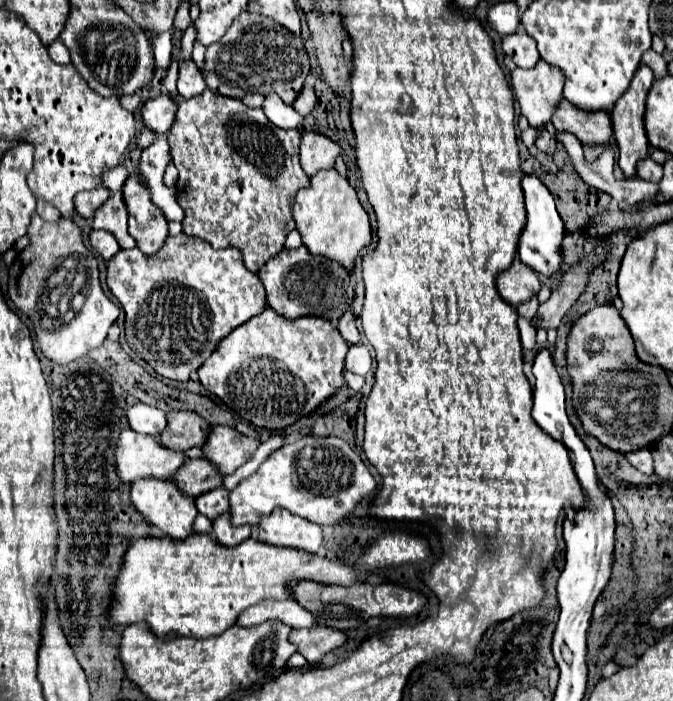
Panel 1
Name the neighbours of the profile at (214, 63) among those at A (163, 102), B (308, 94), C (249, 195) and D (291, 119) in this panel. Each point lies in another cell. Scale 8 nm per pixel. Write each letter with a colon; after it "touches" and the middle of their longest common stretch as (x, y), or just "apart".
A: apart
B: touches (297, 93)
C: touches (223, 95)
D: touches (279, 96)

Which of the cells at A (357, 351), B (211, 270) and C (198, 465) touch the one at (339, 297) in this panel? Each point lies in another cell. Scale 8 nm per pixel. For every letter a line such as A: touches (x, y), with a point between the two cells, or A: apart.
A: apart
B: touches (264, 289)
C: apart

